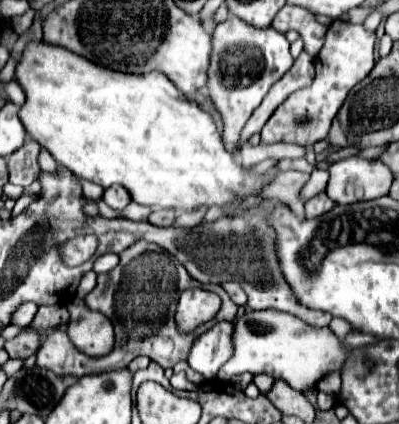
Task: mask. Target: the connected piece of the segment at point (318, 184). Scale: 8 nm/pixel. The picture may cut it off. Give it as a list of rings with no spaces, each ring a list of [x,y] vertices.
[[[313,169],[309,181],[303,185],[301,189],[301,199],[311,199],[313,195],[317,195],[319,191],[325,191],[325,183],[327,183],[327,177],[329,173],[327,171],[321,171],[321,169]]]

